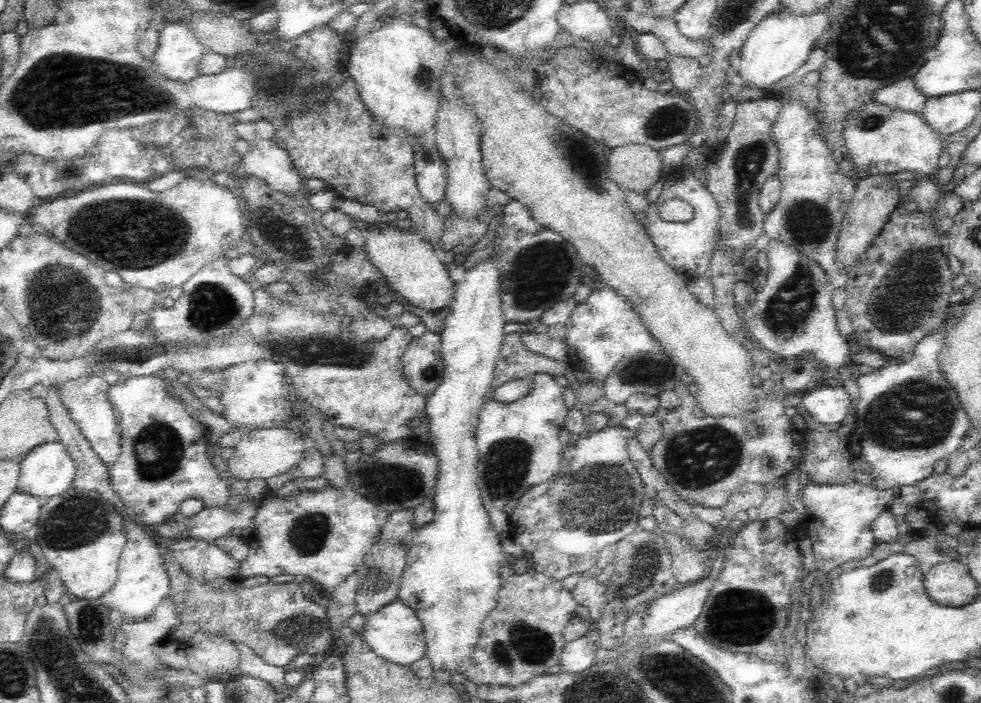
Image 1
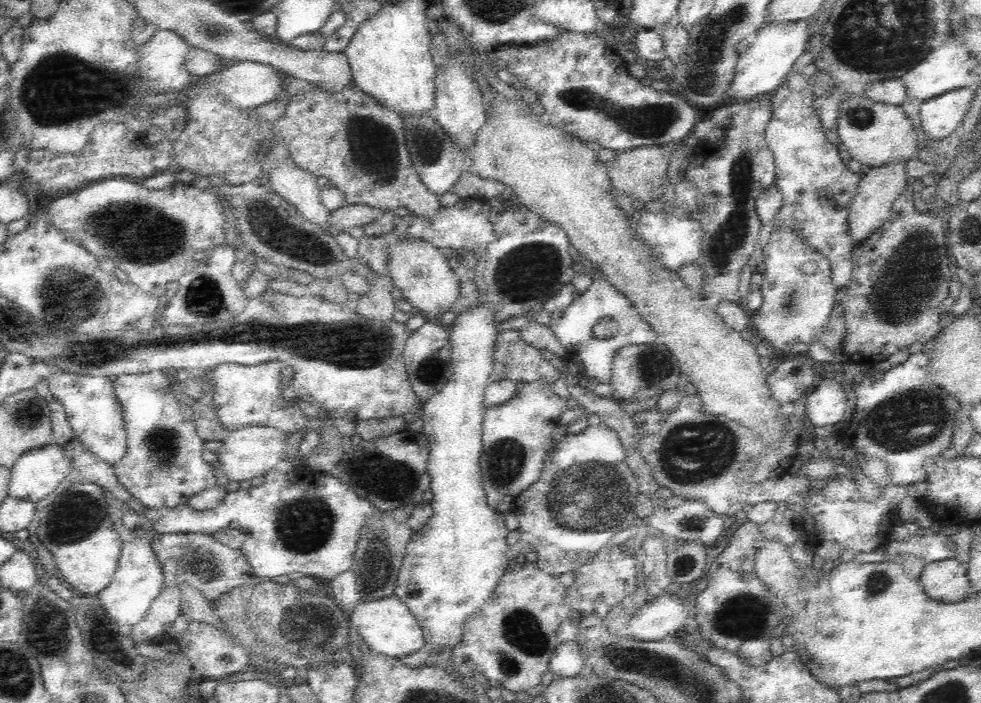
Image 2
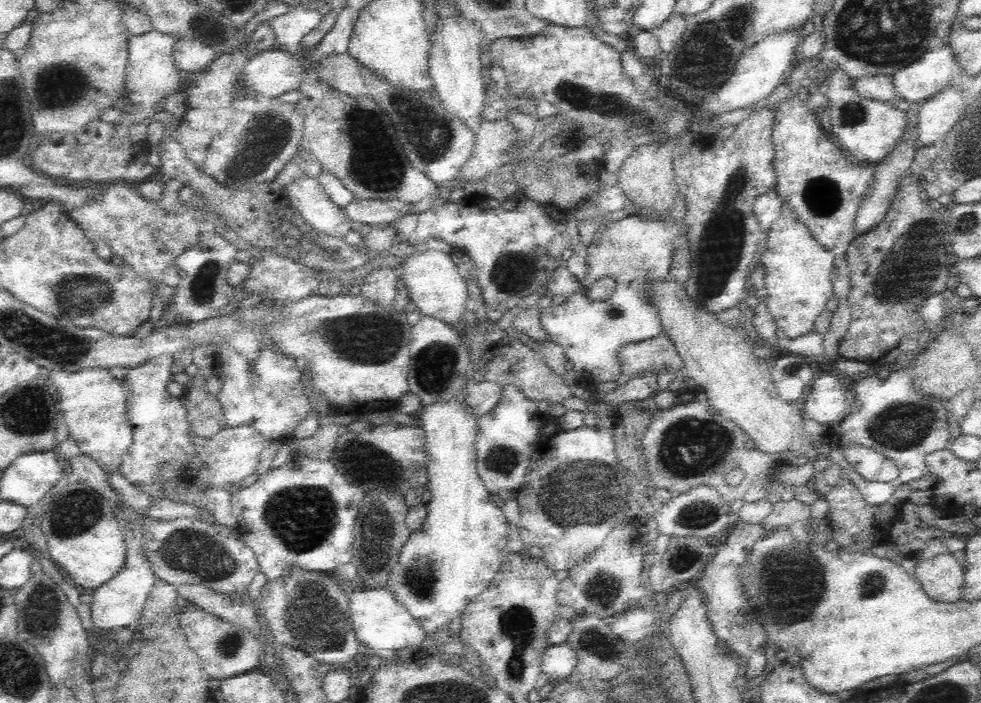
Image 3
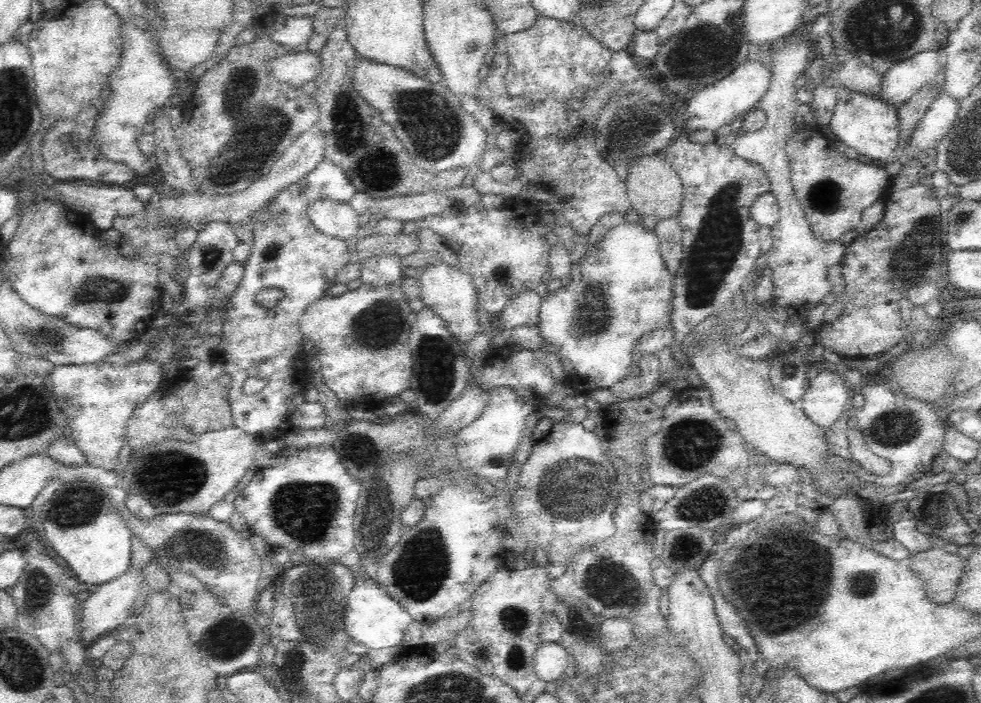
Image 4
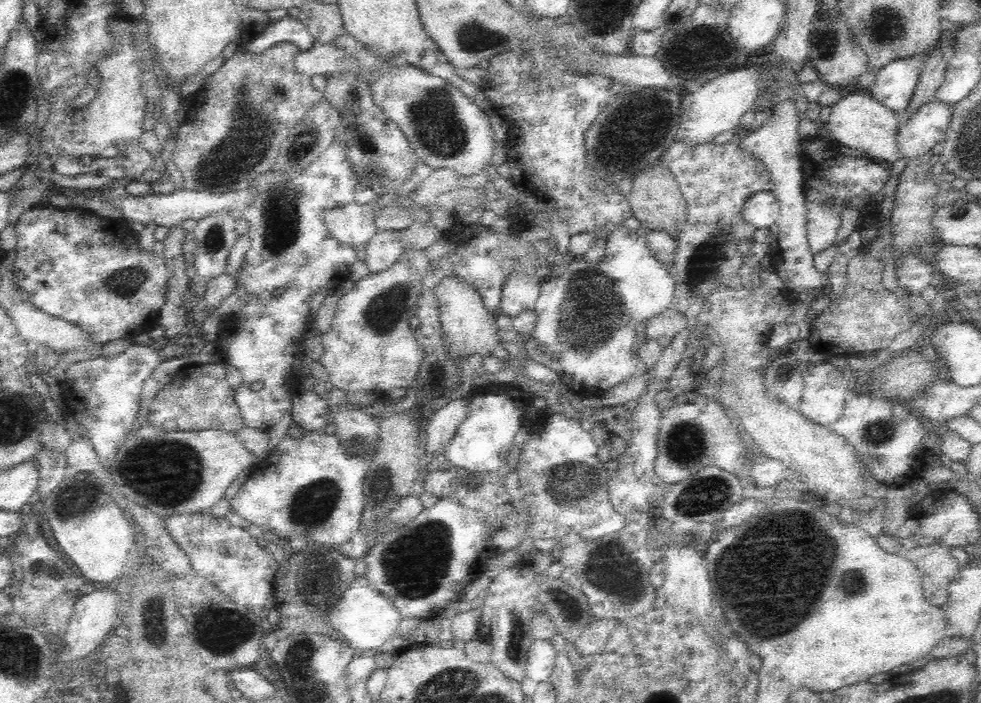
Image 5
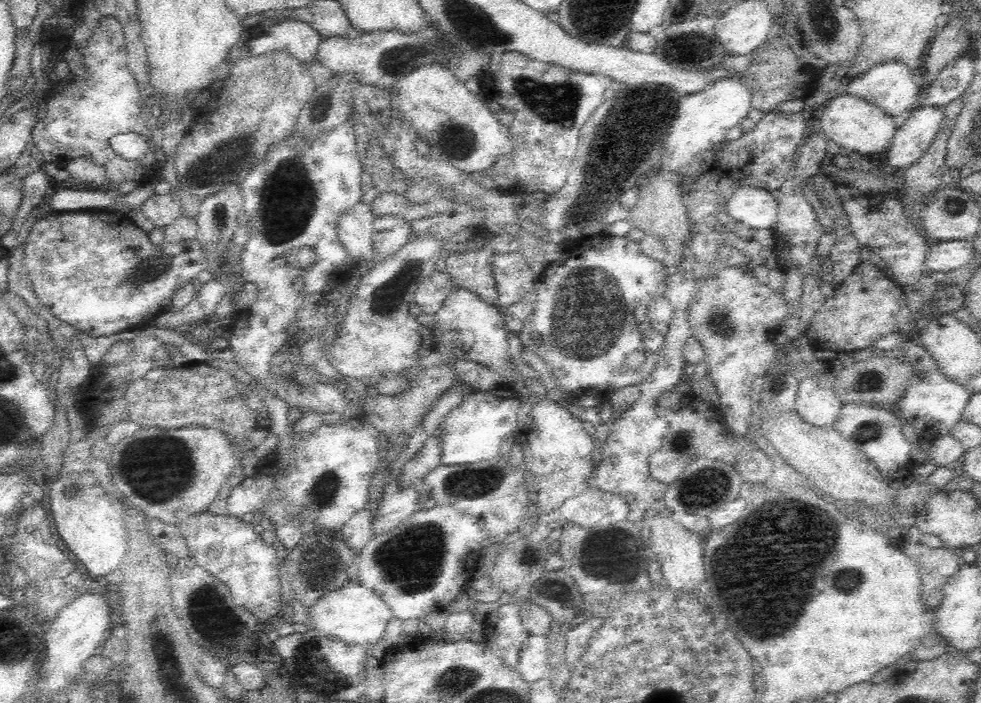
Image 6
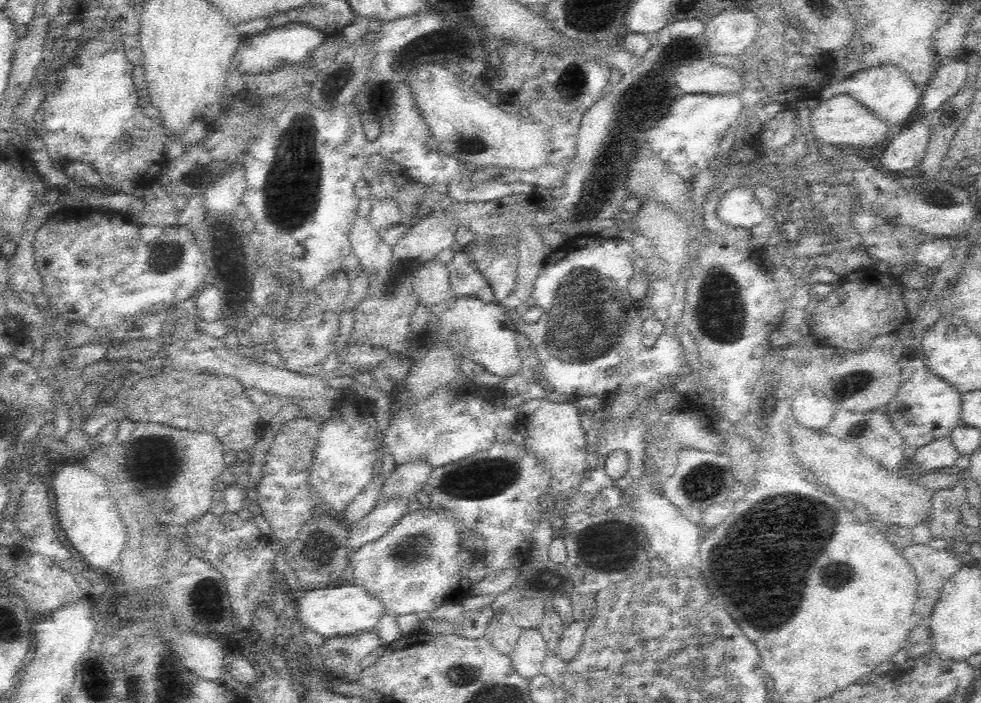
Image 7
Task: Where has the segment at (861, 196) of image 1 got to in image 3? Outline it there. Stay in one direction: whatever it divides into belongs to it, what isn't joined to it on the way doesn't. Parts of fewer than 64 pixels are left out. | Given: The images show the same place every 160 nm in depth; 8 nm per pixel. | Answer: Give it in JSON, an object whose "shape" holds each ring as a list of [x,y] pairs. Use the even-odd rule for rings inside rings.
{"shape":[[[907,118],[904,132],[899,140],[895,142],[894,148],[890,151],[890,154],[887,154],[874,166],[875,177],[870,189],[870,194],[868,194],[867,199],[864,199],[864,202],[860,205],[855,218],[855,236],[860,236],[860,234],[868,232],[886,216],[888,208],[890,204],[892,204],[894,194],[896,194],[900,177],[905,171],[910,169],[910,164],[912,164],[914,160],[914,152],[917,150],[917,144],[917,125]]]}

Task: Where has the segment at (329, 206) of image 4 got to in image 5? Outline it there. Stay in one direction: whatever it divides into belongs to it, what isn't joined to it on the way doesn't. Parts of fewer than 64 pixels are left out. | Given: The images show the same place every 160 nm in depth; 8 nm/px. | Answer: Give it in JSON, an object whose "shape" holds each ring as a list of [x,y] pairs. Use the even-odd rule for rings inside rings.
{"shape":[[[377,196],[366,203],[354,200],[346,206],[327,210],[325,223],[330,236],[354,251],[365,249],[377,230],[376,199]]]}

